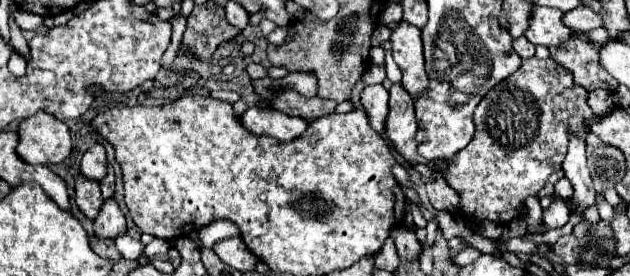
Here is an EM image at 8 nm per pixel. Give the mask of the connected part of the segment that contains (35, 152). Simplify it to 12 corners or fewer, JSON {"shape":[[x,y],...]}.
{"shape":[[37,111],[19,125],[17,153],[31,165],[73,153],[71,131]]}

